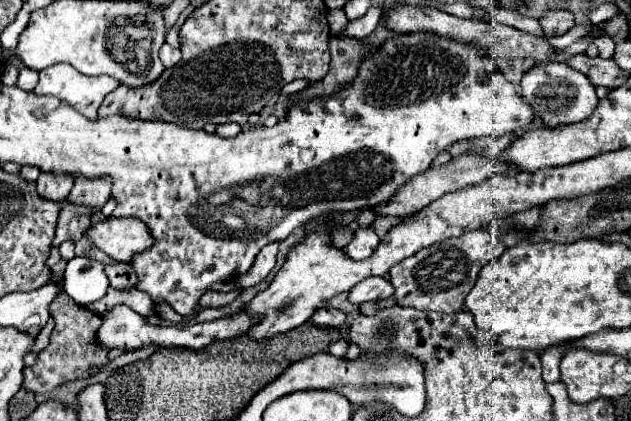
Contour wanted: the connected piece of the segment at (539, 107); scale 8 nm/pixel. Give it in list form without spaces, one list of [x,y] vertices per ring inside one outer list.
[[[547,63],[529,69],[521,79],[521,89],[525,101],[535,109],[541,121],[549,127],[577,123],[589,117],[599,103],[595,87],[589,83],[589,79],[581,75],[581,71],[569,67],[567,63]]]

